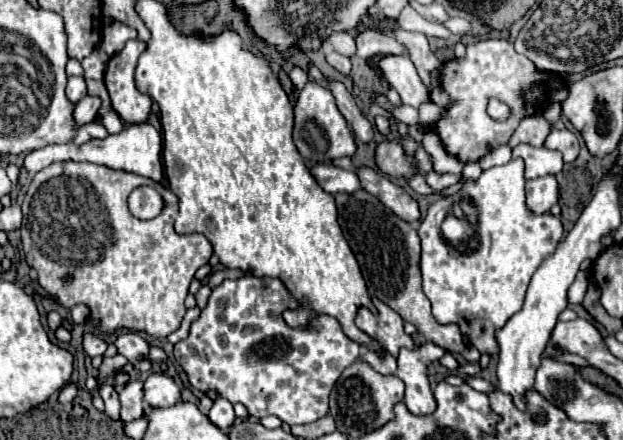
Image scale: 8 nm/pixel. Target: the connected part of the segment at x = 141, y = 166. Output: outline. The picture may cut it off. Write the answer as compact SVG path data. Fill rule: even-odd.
M150 123L128 125L118 135L108 135L106 139L94 139L94 141L88 141L84 145L74 145L70 141L70 143L60 143L60 145L54 143L54 145L46 145L42 149L34 149L24 157L24 167L30 175L34 175L54 161L90 161L90 163L96 163L96 165L104 165L108 169L130 171L130 173L136 173L136 175L144 175L152 181L160 181L162 175L164 175L162 135Z

